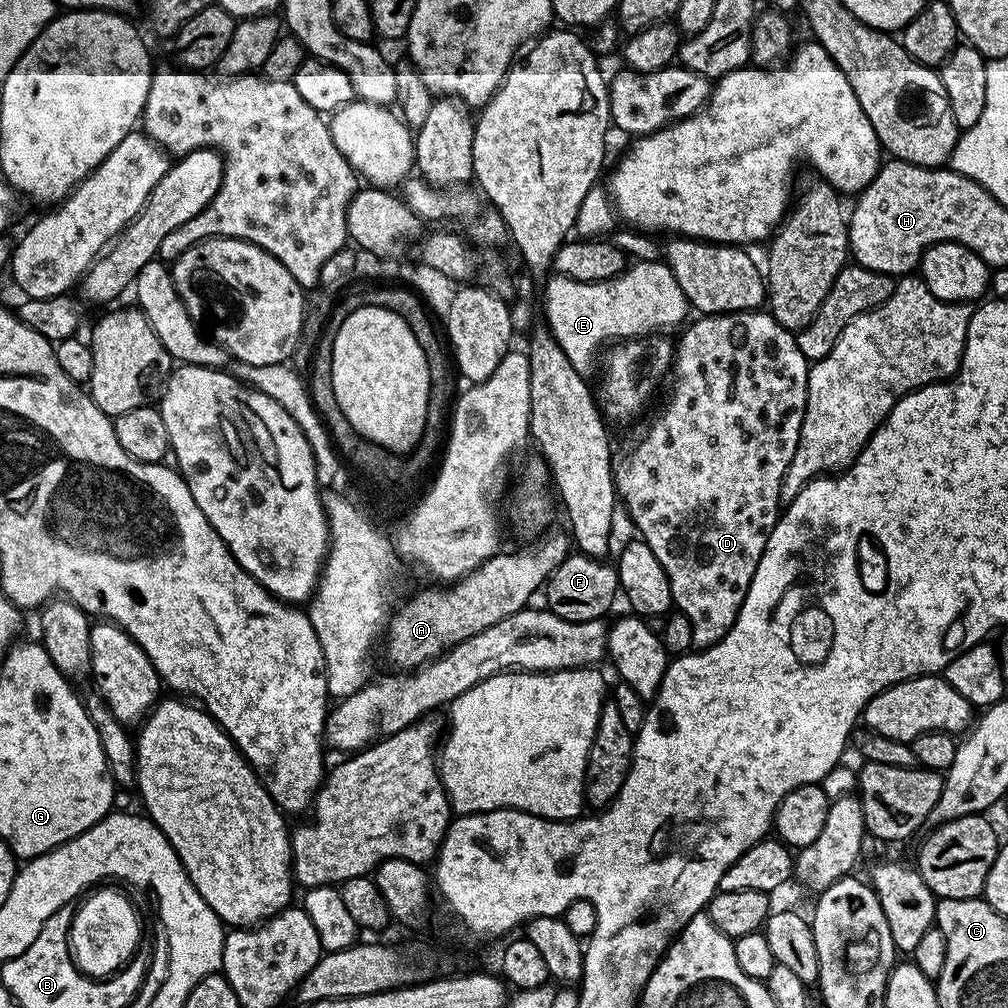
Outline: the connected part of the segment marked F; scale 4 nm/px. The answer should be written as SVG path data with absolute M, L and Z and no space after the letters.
M569 554L554 570L548 579L547 611L558 614L558 618L566 618L566 622L590 622L604 620L611 610L616 596L621 595L620 574L615 567L604 558L586 556L583 554Z

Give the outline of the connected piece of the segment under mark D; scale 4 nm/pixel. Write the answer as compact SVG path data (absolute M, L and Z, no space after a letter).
M767 311L722 312L718 316L701 315L692 325L683 329L684 333L674 344L674 359L670 369L672 393L668 396L668 405L660 412L660 417L648 428L648 433L636 444L636 449L617 463L614 468L616 477L616 495L628 507L632 520L636 523L639 539L646 541L650 550L654 550L654 558L662 562L662 570L666 570L666 578L670 582L672 603L683 616L690 618L690 626L694 630L694 645L703 650L716 644L734 626L740 613L742 602L750 590L750 582L754 578L754 570L758 570L758 562L766 550L766 542L780 519L782 505L780 491L786 470L790 466L790 458L794 458L794 450L798 446L798 438L802 430L802 418L806 410L808 397L808 370L810 361L798 350L795 335L783 328Z

